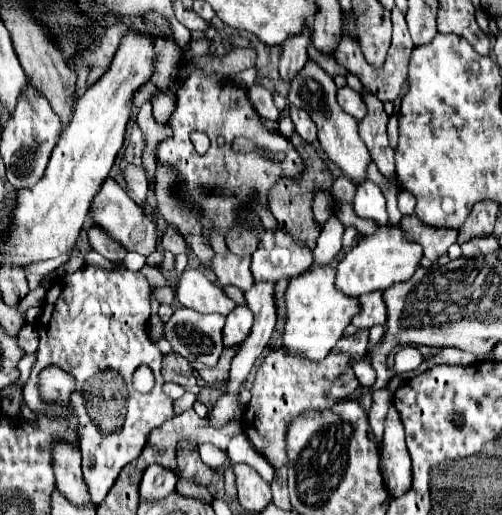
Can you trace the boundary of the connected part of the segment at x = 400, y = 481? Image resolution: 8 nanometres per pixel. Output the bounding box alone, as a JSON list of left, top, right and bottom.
[381,406,411,496]

